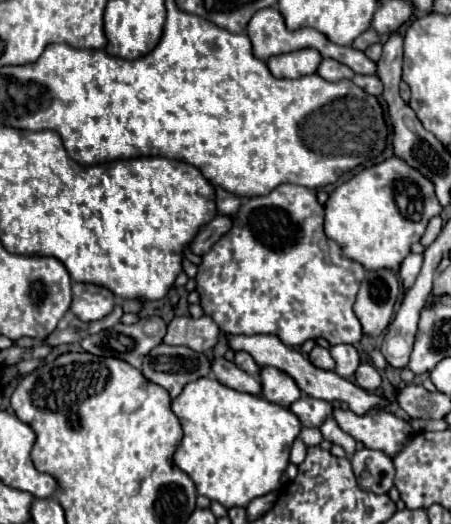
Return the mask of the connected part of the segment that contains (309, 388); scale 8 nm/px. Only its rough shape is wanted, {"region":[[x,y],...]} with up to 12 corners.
{"region":[[227,334],[259,366],[289,374],[301,392],[347,402],[355,414],[381,408],[383,398],[319,370],[269,334]]}

